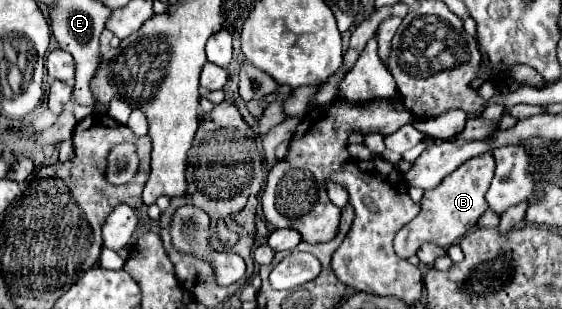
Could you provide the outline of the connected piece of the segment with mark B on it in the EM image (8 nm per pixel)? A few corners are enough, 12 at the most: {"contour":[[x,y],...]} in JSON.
{"contour":[[495,159],[465,161],[427,189],[421,213],[395,235],[409,259],[425,241],[443,249],[487,211]]}

